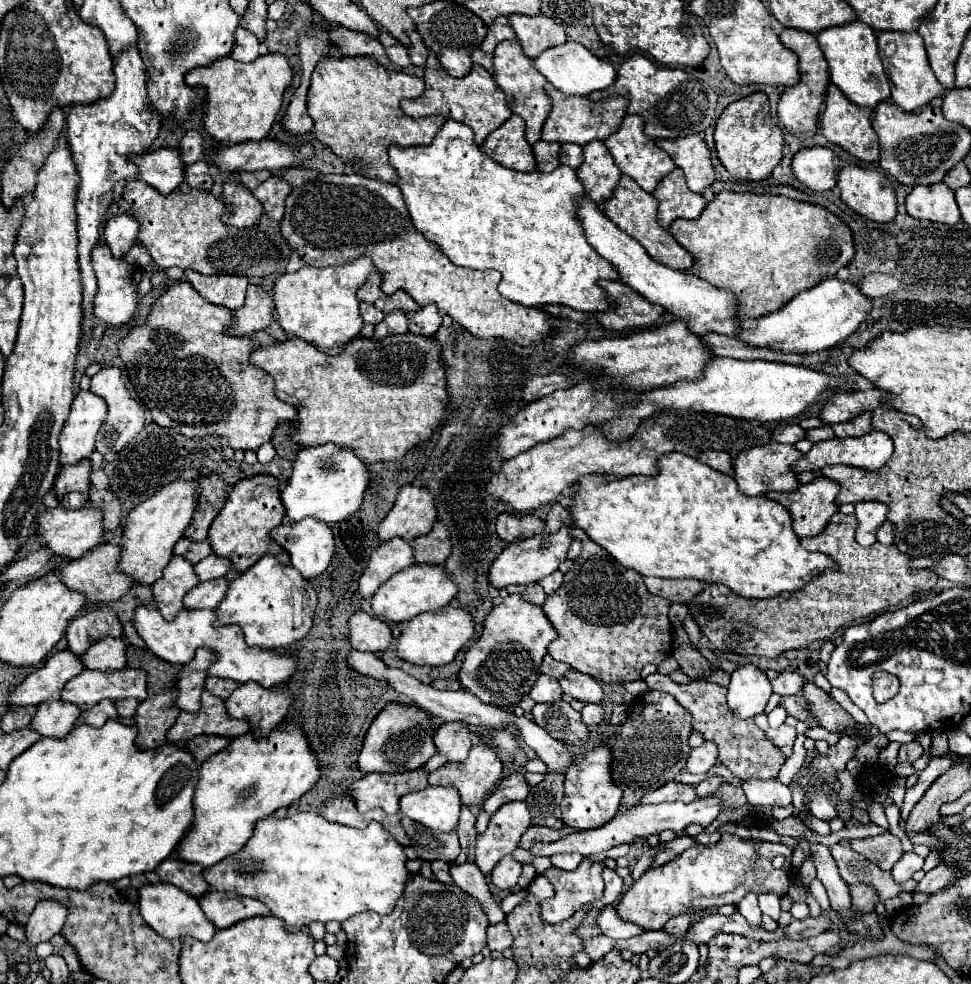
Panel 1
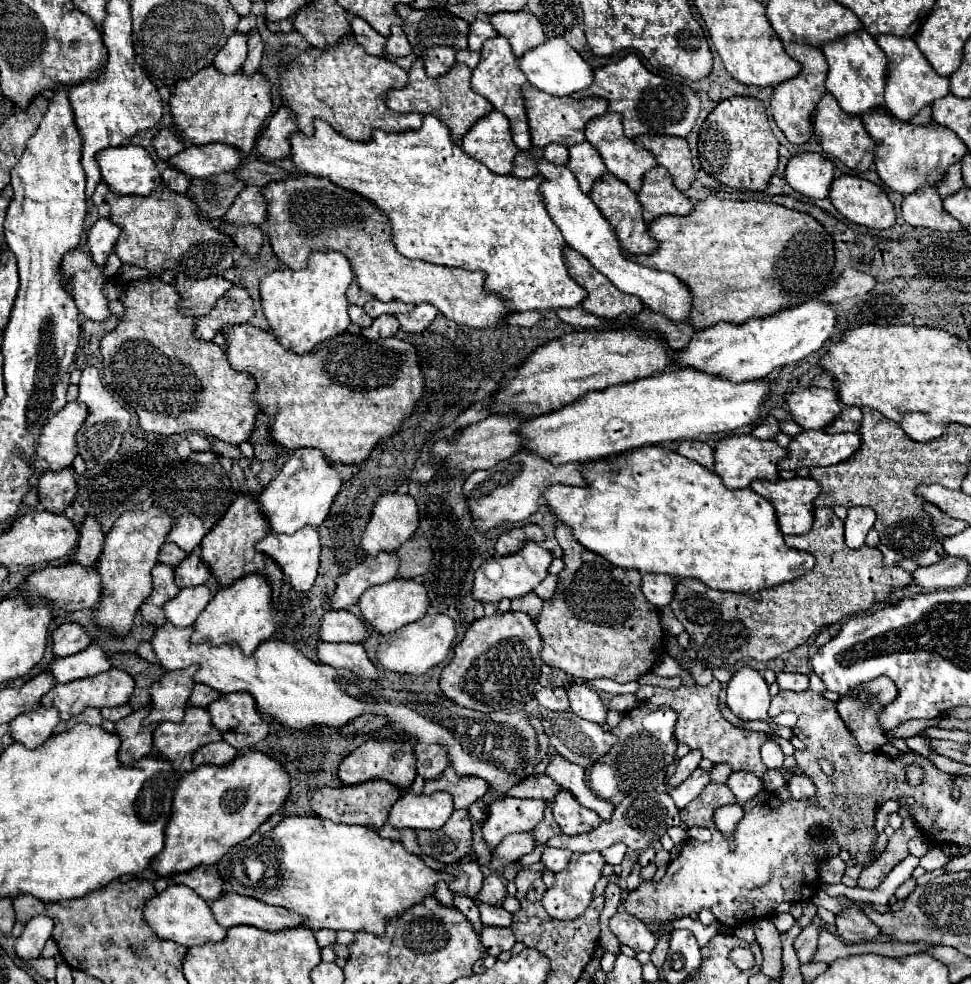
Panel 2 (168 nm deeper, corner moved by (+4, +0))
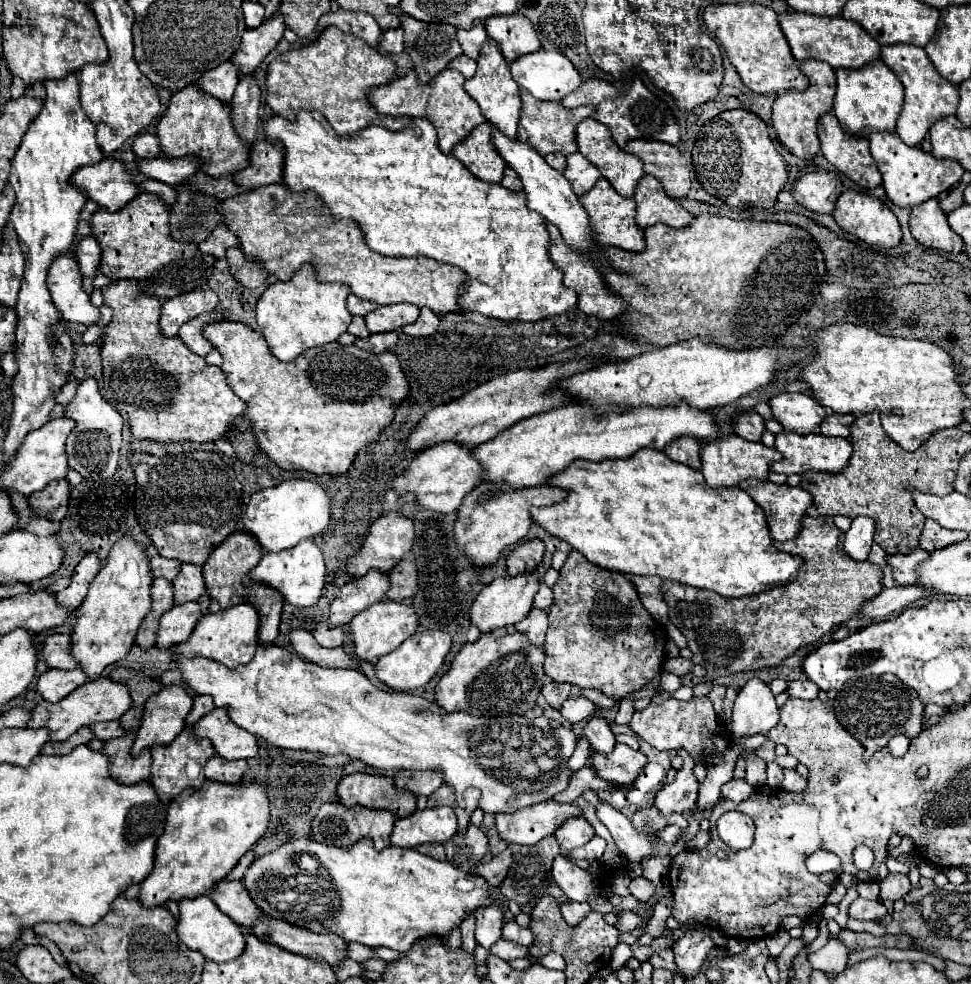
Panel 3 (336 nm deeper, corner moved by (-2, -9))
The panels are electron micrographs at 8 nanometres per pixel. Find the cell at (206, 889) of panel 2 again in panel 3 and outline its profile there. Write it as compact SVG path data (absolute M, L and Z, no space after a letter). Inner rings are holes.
M220 880L214 884L212 892L208 892L212 902L222 910L226 916L230 916L236 924L242 924L244 928L250 928L262 912L252 904L252 898L248 896L242 882L236 880Z

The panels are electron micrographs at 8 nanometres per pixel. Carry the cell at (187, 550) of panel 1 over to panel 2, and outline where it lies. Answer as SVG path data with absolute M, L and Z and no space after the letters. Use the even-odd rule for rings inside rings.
M164 543L164 545L160 547L158 561L160 561L160 563L166 563L166 565L172 565L172 567L178 567L184 557L188 557L188 553L182 551L180 547L176 547L176 543Z

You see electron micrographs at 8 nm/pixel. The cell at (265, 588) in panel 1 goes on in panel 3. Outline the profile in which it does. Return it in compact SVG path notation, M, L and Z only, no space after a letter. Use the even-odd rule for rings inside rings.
M238 604L214 614L206 614L198 620L192 636L176 646L176 654L174 658L196 658L196 656L204 656L216 662L222 662L228 668L236 668L240 664L246 664L254 658L256 648L260 646L258 642L258 624L260 614L256 612L256 608L252 604Z

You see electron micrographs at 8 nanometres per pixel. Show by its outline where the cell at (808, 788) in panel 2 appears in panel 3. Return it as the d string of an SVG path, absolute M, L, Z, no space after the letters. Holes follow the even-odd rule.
M784 770L784 782L782 782L782 788L786 790L786 792L804 792L806 790L806 784L808 784L808 780L806 778L802 778L802 776L798 776L796 774L796 770Z

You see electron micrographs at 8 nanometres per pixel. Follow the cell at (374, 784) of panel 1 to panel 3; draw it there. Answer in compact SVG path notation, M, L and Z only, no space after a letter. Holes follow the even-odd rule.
M326 802L320 806L314 822L312 822L312 836L316 840L322 840L324 844L334 844L334 846L350 846L356 840L368 836L374 840L376 850L382 850L390 846L390 832L394 828L396 816L386 810L376 810L376 808L366 808L366 806L352 806L346 808L340 802Z

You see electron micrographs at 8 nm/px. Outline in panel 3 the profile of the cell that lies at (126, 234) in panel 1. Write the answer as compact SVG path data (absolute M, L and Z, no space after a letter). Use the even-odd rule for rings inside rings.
M86 236L78 246L76 246L76 260L80 264L82 276L84 276L84 288L90 294L92 292L92 278L98 274L100 260L102 260L102 248L96 240L96 236Z

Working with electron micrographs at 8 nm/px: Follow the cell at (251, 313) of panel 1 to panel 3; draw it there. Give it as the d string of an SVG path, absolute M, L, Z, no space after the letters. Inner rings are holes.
M214 310L214 312L206 312L206 314L200 314L196 318L192 318L190 322L186 322L180 330L178 330L178 336L186 342L186 346L196 352L198 356L206 356L210 350L212 350L212 344L202 336L202 328L208 326L212 320L224 320L226 314L222 310Z

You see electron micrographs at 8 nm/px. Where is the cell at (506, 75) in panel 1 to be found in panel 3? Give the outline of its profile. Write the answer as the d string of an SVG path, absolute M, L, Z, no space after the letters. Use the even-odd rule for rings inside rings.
M488 40L484 44L482 54L478 56L478 70L476 70L474 78L466 80L464 88L478 102L486 120L492 122L502 134L516 140L516 128L518 128L518 120L520 120L520 86L514 82L514 78L510 74L510 64L504 60L498 42Z

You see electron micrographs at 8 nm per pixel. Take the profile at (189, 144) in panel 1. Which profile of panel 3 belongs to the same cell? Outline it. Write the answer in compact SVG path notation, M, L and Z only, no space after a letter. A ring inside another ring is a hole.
M142 134L142 136L138 136L134 140L134 144L132 144L132 150L136 152L138 158L160 158L160 156L164 156L156 134Z

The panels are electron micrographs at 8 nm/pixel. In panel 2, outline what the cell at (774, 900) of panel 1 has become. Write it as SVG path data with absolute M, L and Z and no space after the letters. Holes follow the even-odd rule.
M816 914L813 921L795 939L794 947L796 947L796 954L798 959L800 959L800 963L808 963L814 957L821 927L822 921Z

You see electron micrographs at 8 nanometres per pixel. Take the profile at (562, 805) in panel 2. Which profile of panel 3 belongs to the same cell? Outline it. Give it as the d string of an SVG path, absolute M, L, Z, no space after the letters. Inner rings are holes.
M576 816L576 818L568 818L564 824L560 824L560 828L554 832L554 836L558 838L562 850L572 850L572 848L586 844L594 836L594 826L584 816Z

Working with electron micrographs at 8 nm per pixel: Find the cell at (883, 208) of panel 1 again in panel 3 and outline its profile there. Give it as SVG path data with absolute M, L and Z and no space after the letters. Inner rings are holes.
M848 190L838 198L838 202L836 202L836 222L844 230L854 234L856 238L860 238L868 244L876 244L880 248L898 246L900 238L902 238L896 214L882 200L878 200L876 196L862 194L862 192L856 192L856 190Z

